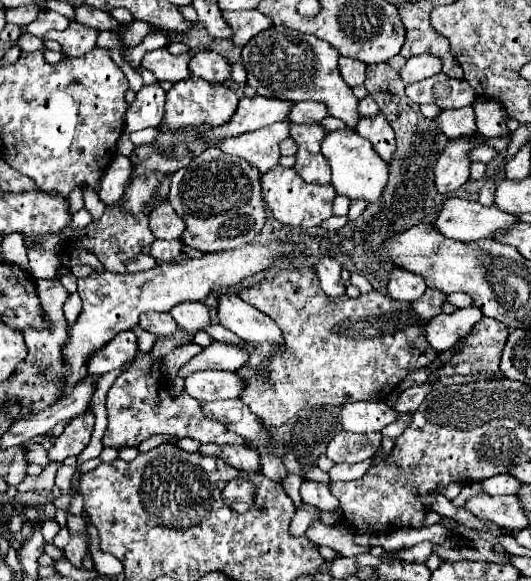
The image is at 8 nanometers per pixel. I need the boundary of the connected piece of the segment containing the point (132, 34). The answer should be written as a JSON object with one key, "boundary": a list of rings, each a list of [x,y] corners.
{"boundary":[[[133,21],[126,28],[126,32],[123,34],[123,42],[128,47],[138,45],[151,32],[149,24],[142,21]]]}

